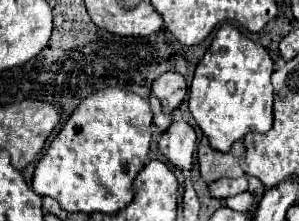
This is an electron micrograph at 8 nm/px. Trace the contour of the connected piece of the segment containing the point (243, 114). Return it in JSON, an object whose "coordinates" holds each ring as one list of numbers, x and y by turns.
{"coordinates":[[232,24,220,26,210,50,196,66,188,98,190,114,214,150,228,152,244,134,272,128,272,72,274,62,262,46,244,38]]}

